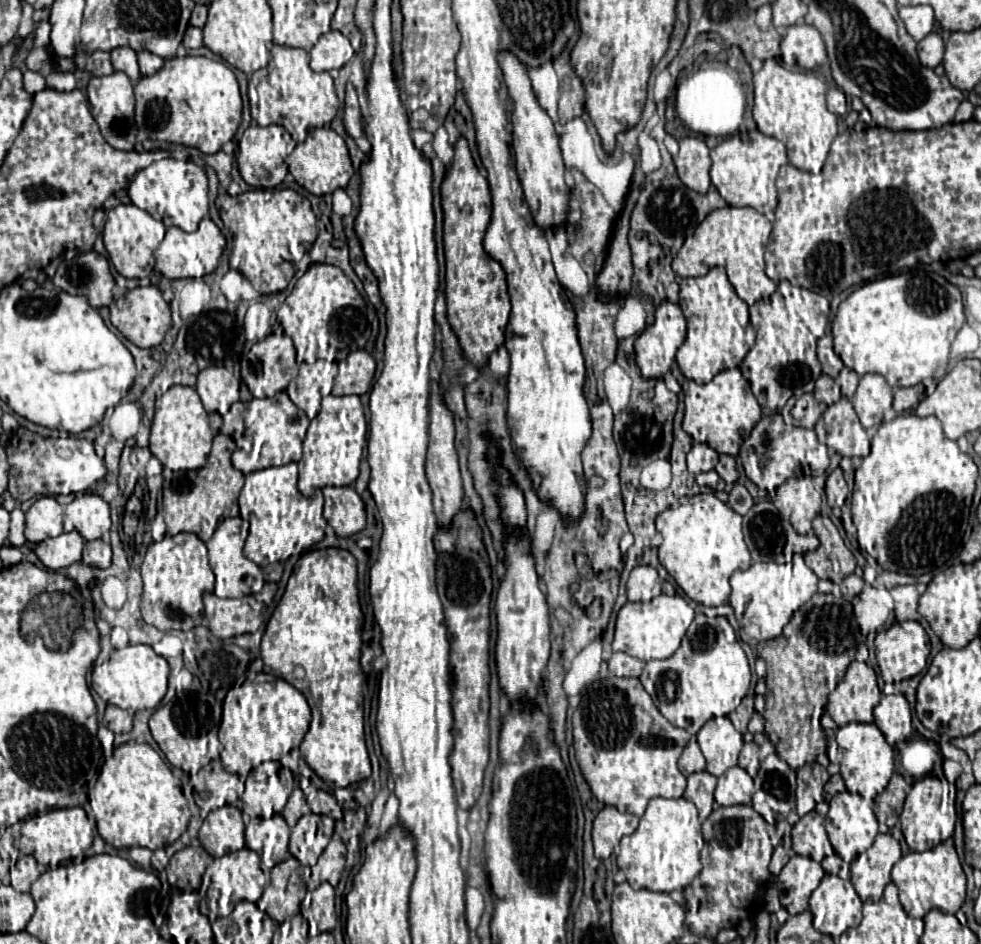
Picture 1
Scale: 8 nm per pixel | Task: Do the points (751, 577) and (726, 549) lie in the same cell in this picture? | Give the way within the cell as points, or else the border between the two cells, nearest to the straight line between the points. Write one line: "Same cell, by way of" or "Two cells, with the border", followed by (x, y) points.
Two cells, with the border (727, 603), (727, 599), (730, 597), (731, 594), (731, 586), (729, 583), (730, 576), (736, 570), (743, 570), (749, 568), (750, 564), (753, 561)

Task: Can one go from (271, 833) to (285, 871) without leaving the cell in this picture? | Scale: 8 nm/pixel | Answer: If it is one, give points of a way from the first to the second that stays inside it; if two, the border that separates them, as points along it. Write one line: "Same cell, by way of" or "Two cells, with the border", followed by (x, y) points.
Two cells, with the border (265, 888), (267, 888), (270, 884), (270, 874), (272, 868), (274, 868), (276, 864), (283, 862), (289, 856)

